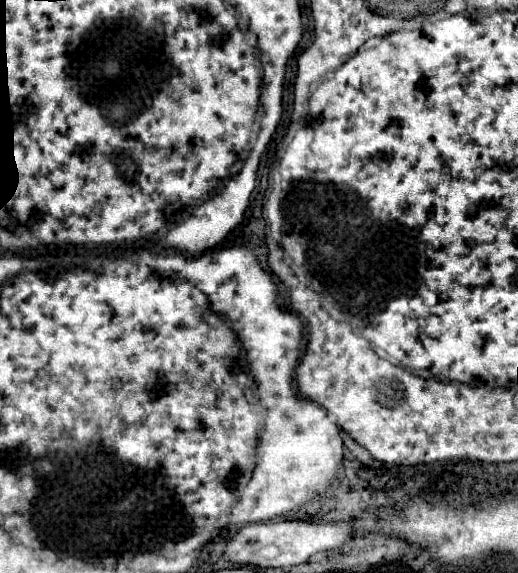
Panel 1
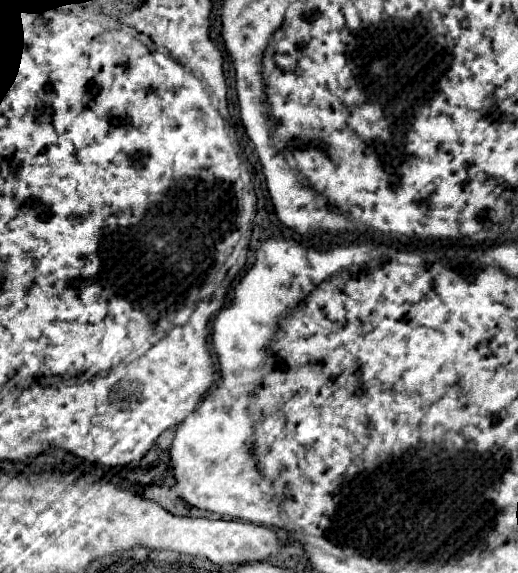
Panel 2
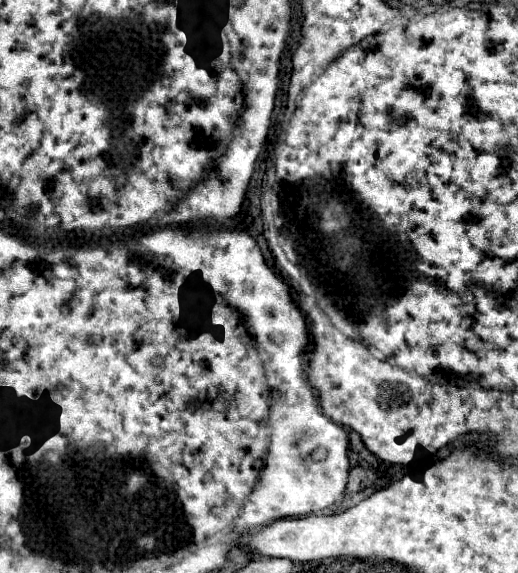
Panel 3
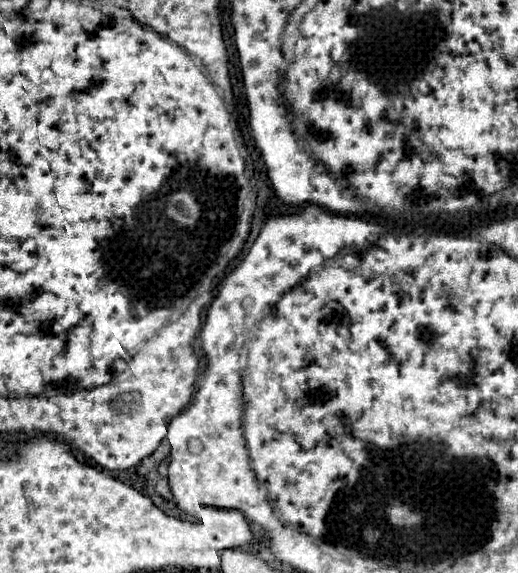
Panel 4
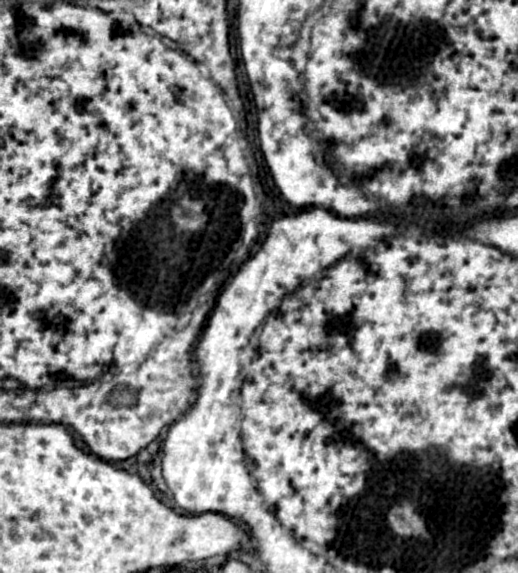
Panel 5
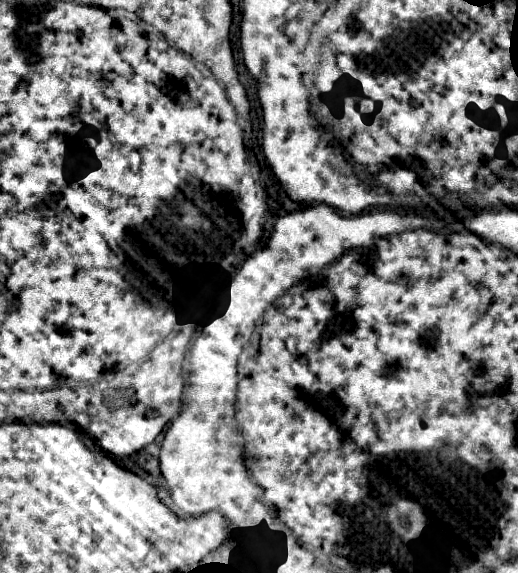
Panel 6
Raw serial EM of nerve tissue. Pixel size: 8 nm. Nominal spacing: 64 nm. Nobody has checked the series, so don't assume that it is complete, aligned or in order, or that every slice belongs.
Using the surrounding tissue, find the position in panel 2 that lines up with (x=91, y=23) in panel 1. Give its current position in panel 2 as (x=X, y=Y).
(x=426, y=23)

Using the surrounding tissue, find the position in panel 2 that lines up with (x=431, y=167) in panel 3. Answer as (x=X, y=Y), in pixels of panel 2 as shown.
(x=86, y=167)

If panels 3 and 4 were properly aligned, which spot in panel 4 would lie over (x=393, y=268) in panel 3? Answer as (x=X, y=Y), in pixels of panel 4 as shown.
(x=121, y=261)

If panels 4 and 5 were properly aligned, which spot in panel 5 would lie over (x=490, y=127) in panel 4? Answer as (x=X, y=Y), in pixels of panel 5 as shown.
(x=493, y=134)

